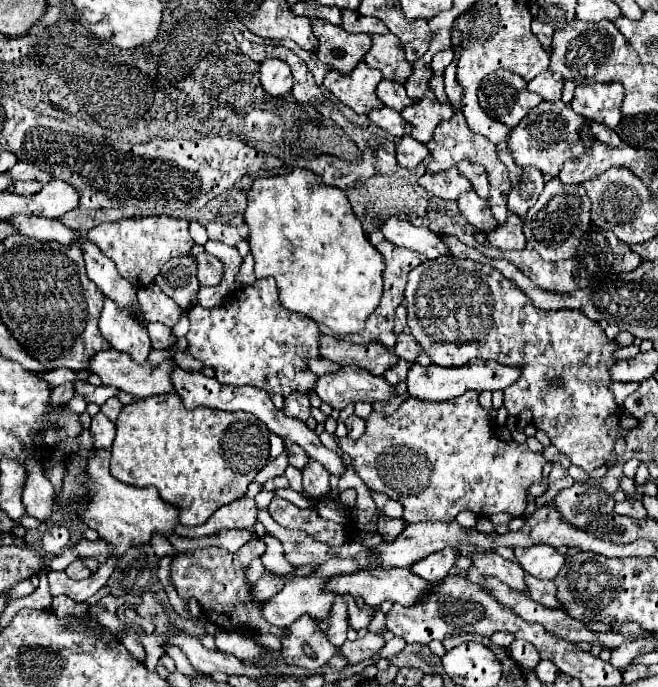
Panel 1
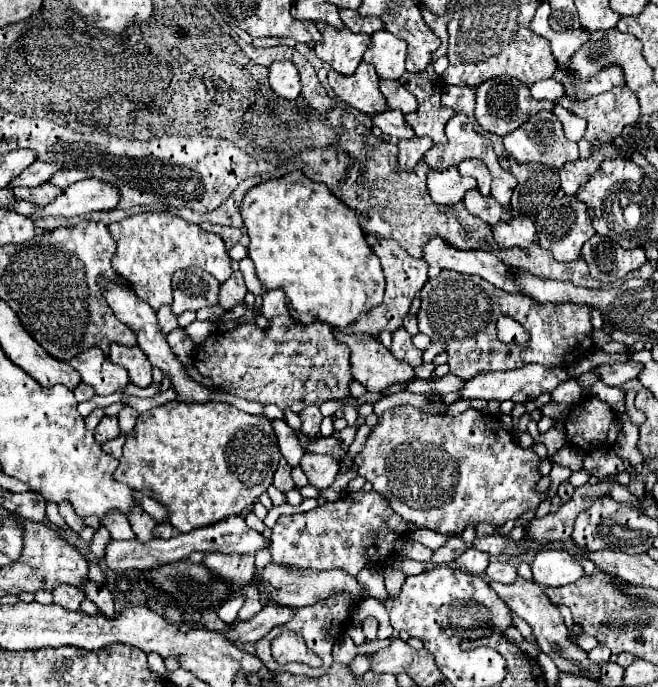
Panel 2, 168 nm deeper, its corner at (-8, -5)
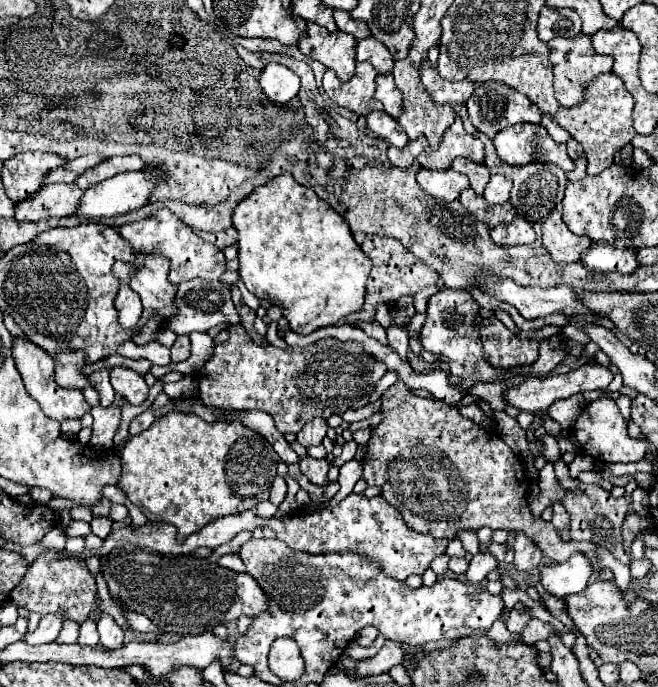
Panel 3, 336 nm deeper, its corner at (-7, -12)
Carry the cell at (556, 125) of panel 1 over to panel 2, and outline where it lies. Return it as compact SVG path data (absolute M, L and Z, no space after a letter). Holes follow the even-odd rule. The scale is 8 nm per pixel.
M552 111L536 113L536 117L530 117L524 125L514 129L504 137L504 147L506 151L518 161L518 163L544 163L554 169L560 169L568 161L578 159L578 145L568 141L562 133L562 123Z

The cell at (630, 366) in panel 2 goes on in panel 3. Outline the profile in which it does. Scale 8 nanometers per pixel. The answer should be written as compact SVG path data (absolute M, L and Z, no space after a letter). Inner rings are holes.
M583 364L579 370L573 370L569 374L559 374L559 376L547 376L547 378L533 378L529 376L521 384L509 388L503 392L503 398L507 404L519 408L521 412L531 412L537 414L541 410L547 410L553 402L569 398L573 394L585 392L585 390L607 390L607 386L613 380L613 372L601 364Z

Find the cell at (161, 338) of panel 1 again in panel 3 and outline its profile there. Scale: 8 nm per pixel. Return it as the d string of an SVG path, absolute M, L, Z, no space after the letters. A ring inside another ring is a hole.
M179 336L177 342L171 346L171 362L183 362L183 360L187 360L189 352L191 352L189 336Z

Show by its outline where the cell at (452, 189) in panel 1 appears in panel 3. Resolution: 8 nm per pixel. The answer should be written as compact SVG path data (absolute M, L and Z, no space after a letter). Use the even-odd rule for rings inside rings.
M419 170L417 176L419 186L433 198L441 198L445 202L453 202L459 198L459 194L469 188L467 176L455 172L455 170Z

